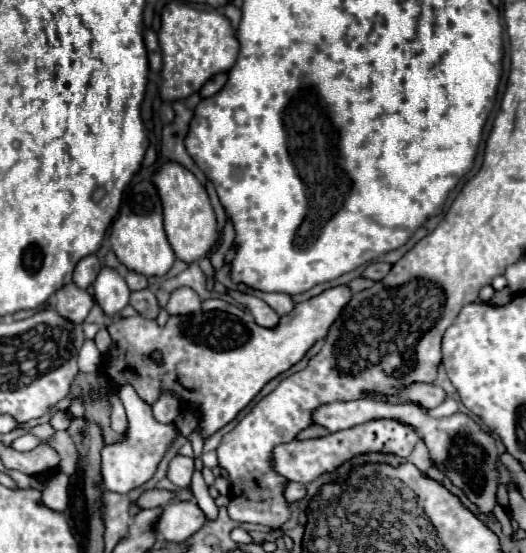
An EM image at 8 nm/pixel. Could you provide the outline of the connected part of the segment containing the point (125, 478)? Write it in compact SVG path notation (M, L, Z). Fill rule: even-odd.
M126 384L126 394L122 396L122 402L128 414L128 430L122 442L116 442L102 450L102 488L118 494L128 494L132 488L146 484L154 476L158 464L178 438L178 430L174 422L158 422L152 414L152 406L144 402L130 384Z

